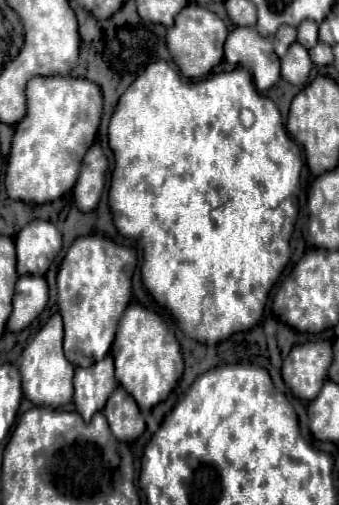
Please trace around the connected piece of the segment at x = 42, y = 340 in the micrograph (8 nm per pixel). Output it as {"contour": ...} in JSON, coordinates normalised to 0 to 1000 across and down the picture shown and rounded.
{"contour":[[[156,624],[139,644],[97,667],[97,675],[62,699],[62,750],[68,782],[115,806],[180,806],[215,790],[215,735],[221,727],[186,703],[186,636],[180,624]]]}

